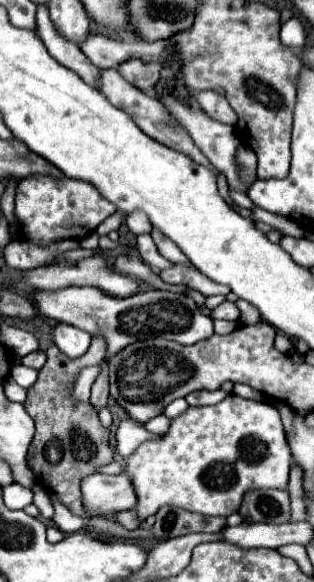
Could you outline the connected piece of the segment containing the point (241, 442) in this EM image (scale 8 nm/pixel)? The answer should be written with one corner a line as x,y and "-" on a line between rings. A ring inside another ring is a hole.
230,393
218,405
188,407
162,439
140,445
126,459
126,473
134,481
138,493
134,509
142,521
162,505
178,505
202,515
230,515
238,511
242,495
252,485
284,489
290,457
280,413
268,403

